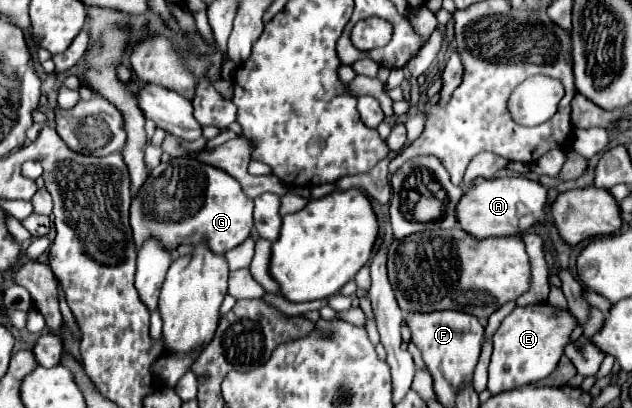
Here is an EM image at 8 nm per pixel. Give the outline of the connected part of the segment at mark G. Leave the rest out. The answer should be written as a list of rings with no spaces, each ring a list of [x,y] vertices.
[[[176,157],[154,167],[136,197],[132,197],[132,237],[136,249],[142,249],[148,239],[156,239],[166,251],[174,251],[178,245],[204,243],[210,251],[224,255],[250,237],[252,207],[252,199],[242,193],[228,173],[190,157]]]

